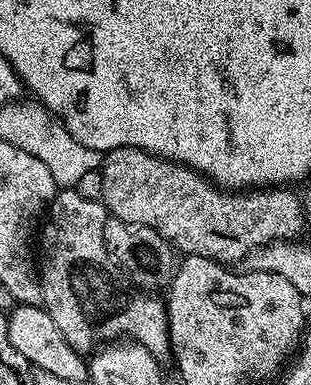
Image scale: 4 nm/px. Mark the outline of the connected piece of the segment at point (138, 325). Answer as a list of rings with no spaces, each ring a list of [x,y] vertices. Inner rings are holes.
[[[74,188],[58,189],[39,230],[41,305],[63,332],[63,340],[82,356],[118,340],[138,342],[158,356],[168,355],[171,345],[166,303],[160,302],[156,293],[134,285],[109,255],[103,240],[105,220],[100,201],[79,196]]]

